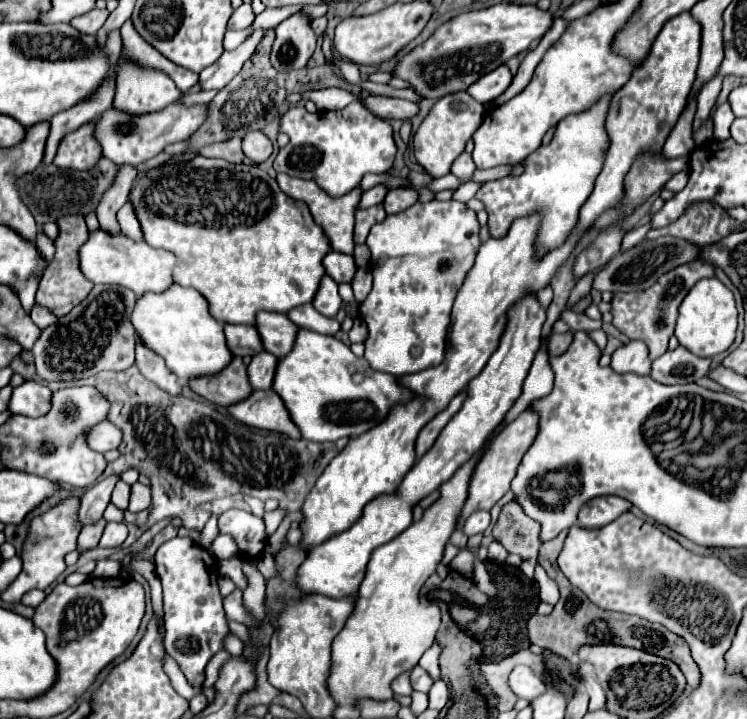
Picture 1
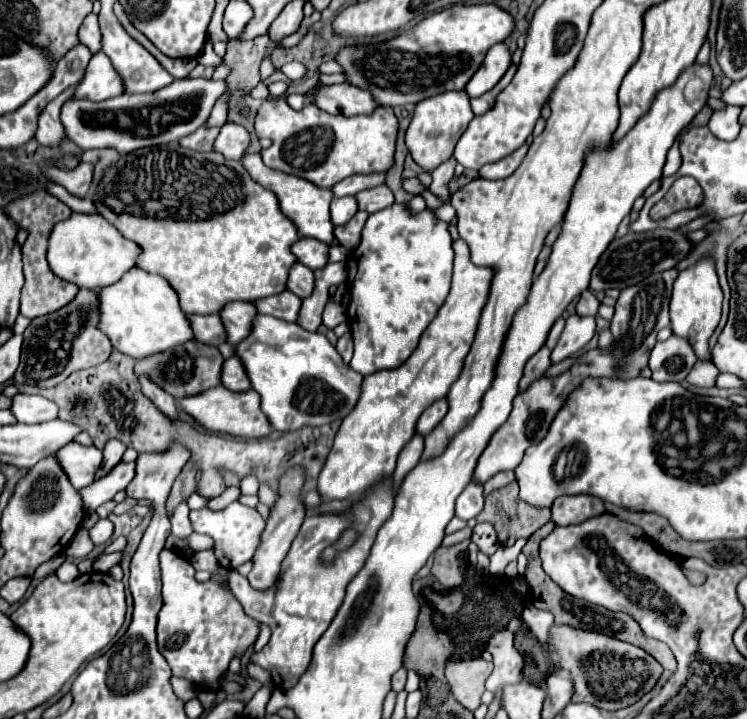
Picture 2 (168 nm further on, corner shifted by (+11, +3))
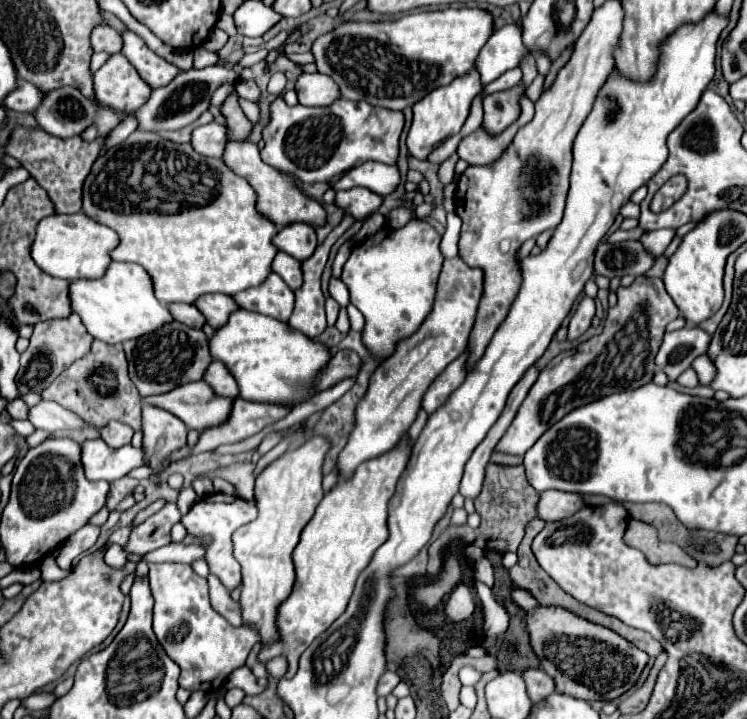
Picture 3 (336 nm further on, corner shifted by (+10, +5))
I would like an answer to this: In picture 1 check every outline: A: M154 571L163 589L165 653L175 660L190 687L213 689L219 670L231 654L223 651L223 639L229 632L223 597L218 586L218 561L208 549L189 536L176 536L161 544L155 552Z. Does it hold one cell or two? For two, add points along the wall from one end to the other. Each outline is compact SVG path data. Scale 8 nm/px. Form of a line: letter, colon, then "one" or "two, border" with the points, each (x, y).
A: two, border (222, 651), (219, 650), (207, 662), (204, 669), (203, 688)

